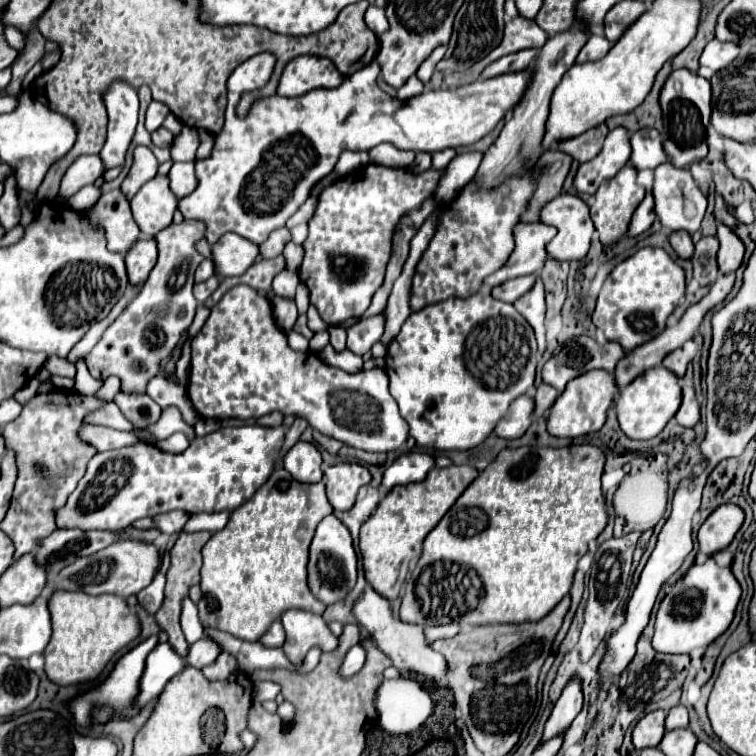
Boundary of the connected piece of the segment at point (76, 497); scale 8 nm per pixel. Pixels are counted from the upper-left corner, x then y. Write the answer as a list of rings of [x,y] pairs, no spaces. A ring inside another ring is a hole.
[[[238,426],[238,428],[220,428],[204,438],[194,438],[192,444],[180,452],[170,454],[152,444],[134,444],[120,450],[98,452],[86,470],[86,476],[78,482],[76,490],[68,498],[66,506],[56,512],[58,528],[80,528],[80,530],[122,530],[138,518],[152,518],[172,510],[184,510],[188,514],[198,512],[222,512],[236,510],[248,502],[254,492],[270,478],[276,468],[280,446],[284,444],[288,426]]]

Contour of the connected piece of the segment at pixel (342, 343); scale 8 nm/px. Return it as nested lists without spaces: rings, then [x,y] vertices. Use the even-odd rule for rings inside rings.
[[[330,328],[328,332],[330,332],[330,344],[332,344],[332,348],[336,352],[346,350],[346,330],[342,330],[342,328]]]

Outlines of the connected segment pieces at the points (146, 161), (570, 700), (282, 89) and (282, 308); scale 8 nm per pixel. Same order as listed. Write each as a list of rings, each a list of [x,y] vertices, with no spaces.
[[[136,146],[134,148],[134,164],[122,182],[122,192],[126,194],[126,198],[130,200],[142,188],[142,184],[146,184],[150,178],[154,178],[156,170],[158,170],[158,160],[150,152],[150,148]]]
[[[572,676],[568,680],[568,686],[562,690],[562,696],[558,698],[558,702],[554,704],[554,710],[546,722],[546,728],[544,728],[544,736],[542,736],[542,742],[544,740],[550,740],[552,736],[556,734],[562,734],[570,728],[572,720],[580,714],[582,710],[582,704],[584,704],[584,694],[582,694],[582,680]]]
[[[296,56],[284,66],[276,94],[290,98],[314,88],[338,88],[340,84],[342,74],[332,66],[332,60],[322,56]]]
[[[276,296],[272,300],[272,306],[274,306],[274,318],[278,322],[278,326],[284,330],[284,332],[290,332],[296,318],[298,318],[298,310],[296,310],[296,304],[294,300],[288,300],[288,298],[280,298]]]

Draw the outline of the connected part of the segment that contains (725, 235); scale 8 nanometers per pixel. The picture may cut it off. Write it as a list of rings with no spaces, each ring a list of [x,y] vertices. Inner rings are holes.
[[[718,224],[716,238],[720,240],[720,250],[718,250],[720,272],[736,272],[742,264],[744,250],[746,250],[742,240],[734,234],[732,228],[728,228],[724,224]]]

